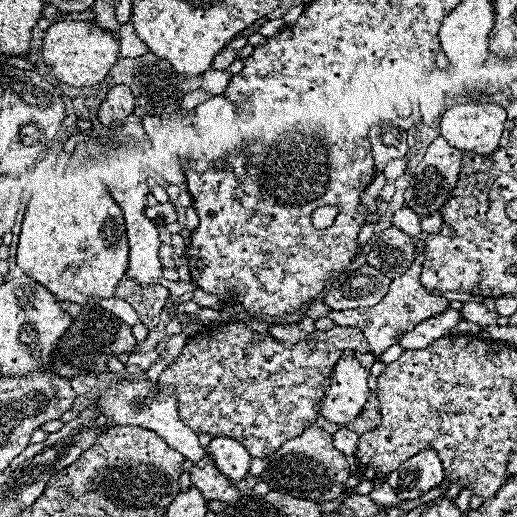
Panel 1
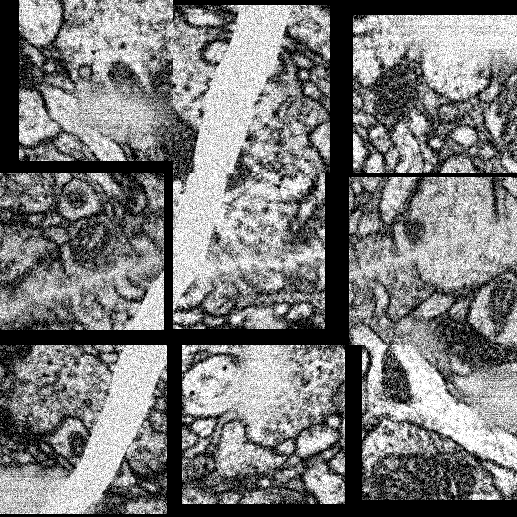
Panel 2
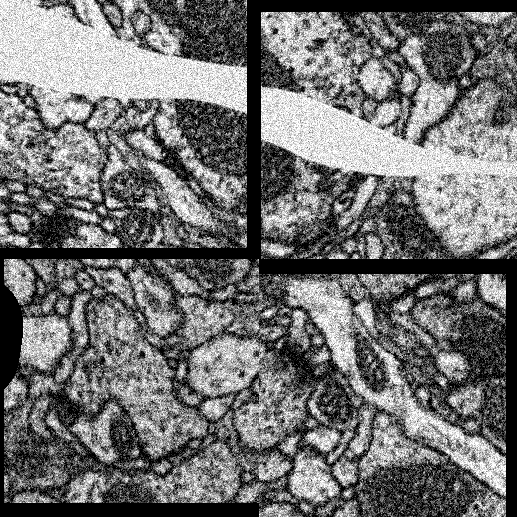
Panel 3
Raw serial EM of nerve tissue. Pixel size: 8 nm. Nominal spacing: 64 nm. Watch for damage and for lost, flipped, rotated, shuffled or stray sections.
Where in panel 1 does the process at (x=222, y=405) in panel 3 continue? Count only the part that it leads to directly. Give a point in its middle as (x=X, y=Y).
(x=344, y=441)

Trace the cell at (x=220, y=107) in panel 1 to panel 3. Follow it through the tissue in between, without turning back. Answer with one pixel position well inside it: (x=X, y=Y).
(x=379, y=84)

